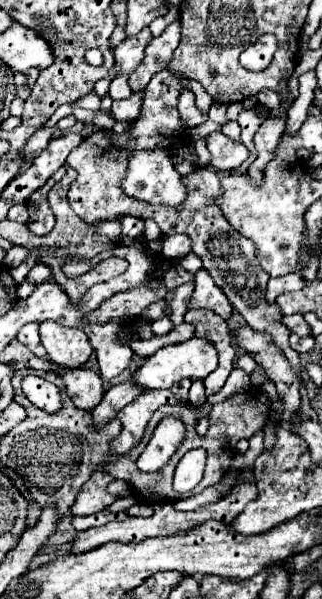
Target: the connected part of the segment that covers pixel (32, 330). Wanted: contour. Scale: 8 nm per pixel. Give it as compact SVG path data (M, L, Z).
M27 323L27 325L23 325L19 329L17 341L21 341L33 355L45 357L45 347L41 345L41 339L39 339L39 323Z

